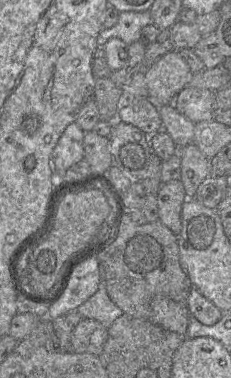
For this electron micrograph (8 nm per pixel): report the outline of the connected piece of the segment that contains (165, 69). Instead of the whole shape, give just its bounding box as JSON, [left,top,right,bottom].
[144,50,193,106]

